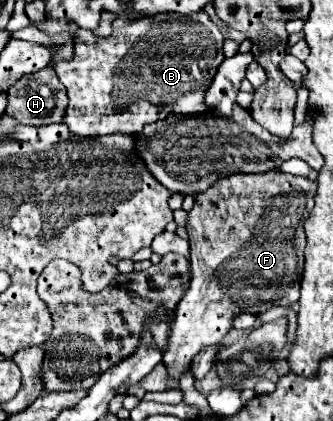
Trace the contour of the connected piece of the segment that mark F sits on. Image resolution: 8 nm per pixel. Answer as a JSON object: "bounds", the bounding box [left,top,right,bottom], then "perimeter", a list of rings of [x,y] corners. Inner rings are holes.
{"bounds":[164,171,316,385],"perimeter":[[[268,171],[268,173],[256,173],[256,175],[244,175],[244,173],[236,173],[232,177],[224,177],[220,181],[216,181],[216,185],[212,185],[212,189],[206,189],[204,193],[196,195],[194,207],[188,215],[188,235],[190,235],[190,287],[186,289],[182,301],[176,307],[176,315],[172,321],[172,331],[170,331],[170,345],[168,351],[164,353],[164,365],[168,369],[168,383],[174,385],[180,381],[180,377],[188,371],[192,359],[206,347],[210,345],[220,345],[220,341],[224,339],[224,335],[230,331],[232,327],[232,319],[238,313],[250,311],[254,315],[270,309],[270,307],[292,307],[294,303],[298,303],[298,295],[300,295],[300,279],[302,279],[302,265],[304,265],[304,245],[306,245],[306,235],[304,235],[304,221],[310,215],[310,209],[314,205],[314,193],[316,193],[316,183],[308,177],[296,177],[290,173],[282,173],[282,171]],[[266,209],[272,209],[272,215],[264,215]],[[228,261],[244,261],[244,271],[222,271],[222,267]]]}

